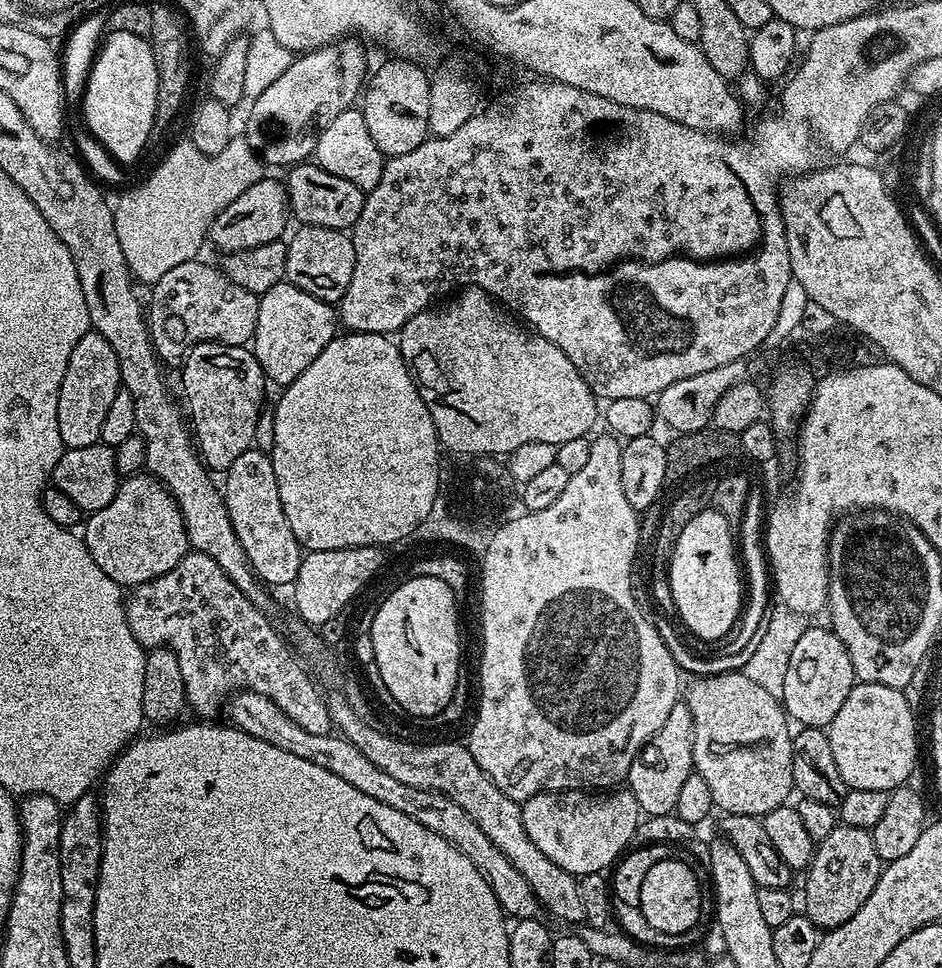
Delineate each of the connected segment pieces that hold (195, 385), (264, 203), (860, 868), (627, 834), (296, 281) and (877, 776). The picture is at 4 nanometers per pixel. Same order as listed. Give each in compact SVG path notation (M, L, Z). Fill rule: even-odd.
M219 342L193 348L184 357L183 368L184 396L192 411L190 428L198 445L198 455L209 469L226 470L238 454L253 447L255 426L262 411L260 403L264 400L265 374L247 347Z
M261 178L258 182L254 182L254 186L242 190L242 194L234 198L234 202L226 205L224 211L217 212L215 218L212 219L210 240L221 248L221 253L250 250L254 246L274 242L285 235L284 227L287 226L288 220L290 221L288 194L281 181L279 184L276 180L268 179Z
M841 823L826 838L815 845L812 863L806 869L802 912L817 929L827 930L842 926L870 898L882 871L882 861L874 850L872 833L867 828L852 828Z
M565 790L540 792L537 796L523 801L522 819L528 840L534 842L536 849L550 862L554 862L559 868L565 868L567 872L579 878L585 876L587 872L604 872L609 866L617 863L618 857L629 847L633 839L636 827L642 820L642 813L634 794L627 790L616 790L611 794L593 794L588 790Z
M313 224L297 229L292 240L287 241L284 271L287 283L314 298L335 305L346 294L346 286L350 286L350 278L354 274L354 246L351 235L339 228L323 228Z
M857 683L826 731L834 762L849 789L891 793L907 785L916 768L916 720L903 691L881 684Z

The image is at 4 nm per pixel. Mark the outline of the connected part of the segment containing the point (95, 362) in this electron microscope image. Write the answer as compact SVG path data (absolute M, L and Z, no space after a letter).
M95 330L80 336L74 350L70 350L66 374L58 394L58 434L65 449L100 443L102 422L110 410L110 402L114 402L114 394L118 394L121 386L118 358L110 342L106 342L106 338Z

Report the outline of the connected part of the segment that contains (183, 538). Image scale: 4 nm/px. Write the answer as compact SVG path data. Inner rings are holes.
M151 474L127 477L110 506L102 506L102 510L91 513L87 520L82 539L90 558L102 566L102 574L121 586L145 584L166 574L190 551L186 526L176 499Z

